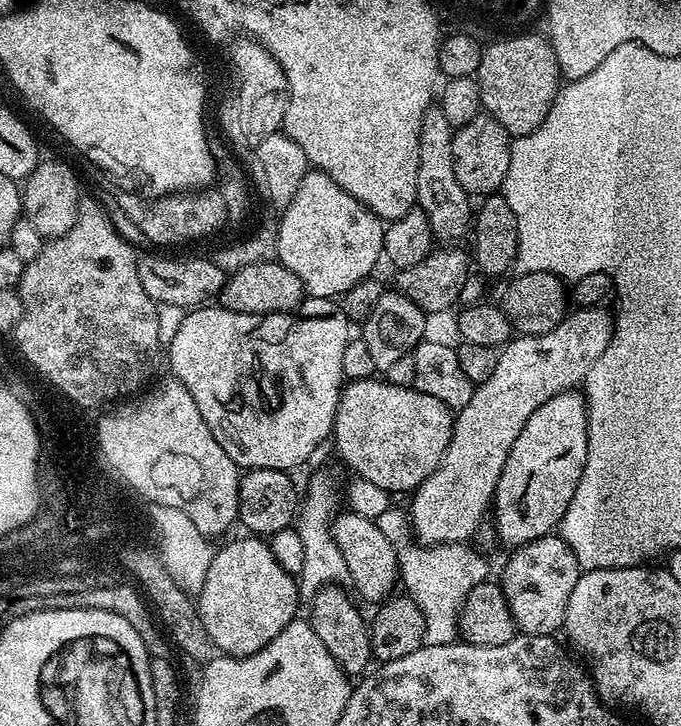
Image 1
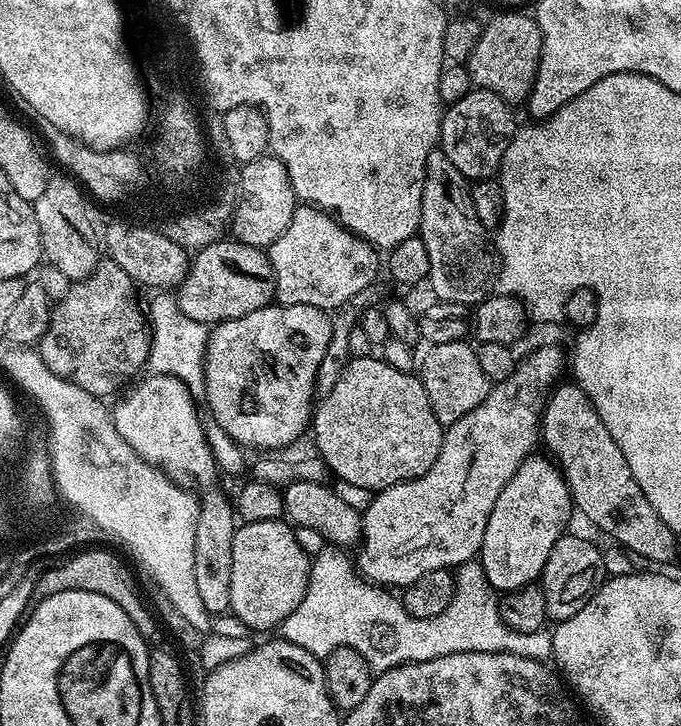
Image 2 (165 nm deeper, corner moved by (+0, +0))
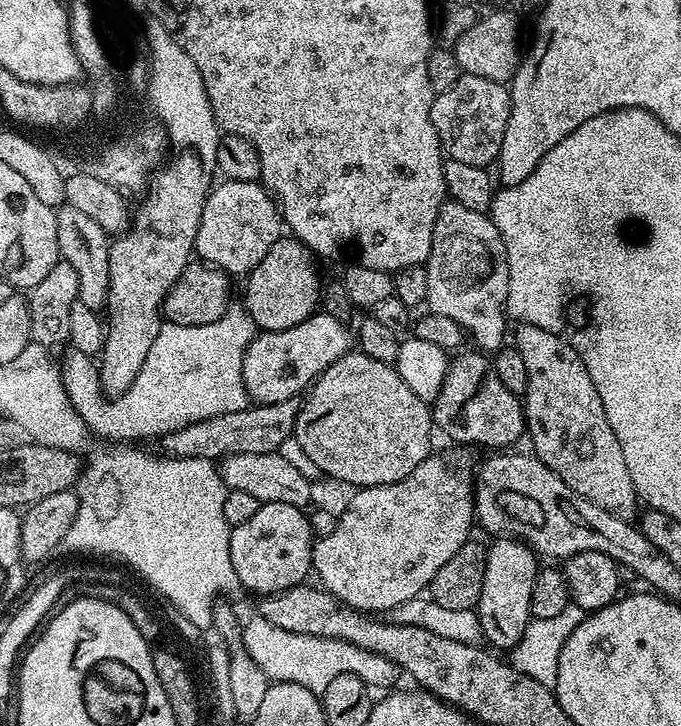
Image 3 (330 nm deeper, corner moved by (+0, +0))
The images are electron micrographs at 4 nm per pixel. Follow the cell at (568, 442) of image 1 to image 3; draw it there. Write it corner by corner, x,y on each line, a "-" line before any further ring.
496,538
491,543
482,580
482,594
474,611
480,618
483,639
488,639
487,643
493,649
511,650
515,648
532,620
530,594
534,594
538,557
527,544
515,538

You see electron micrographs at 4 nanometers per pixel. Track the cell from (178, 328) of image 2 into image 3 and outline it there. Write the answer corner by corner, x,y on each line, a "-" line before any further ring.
243,306
229,307
228,312
218,318
218,322
209,324
161,323
158,338
154,338
154,346
150,346
150,354
146,354
146,362
142,362
142,370
138,370
138,378
134,378
130,390
111,402
106,402
104,391
100,389
97,365
91,359
68,356
60,364
60,373
74,410
78,410
93,437
101,436
104,442
140,442
136,440
148,440
151,436
159,438
194,422
202,422
218,414
234,414
234,410
249,407
250,397
242,378
242,362
248,343
257,334
257,326

